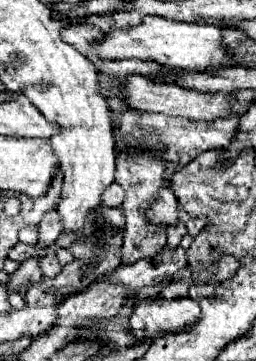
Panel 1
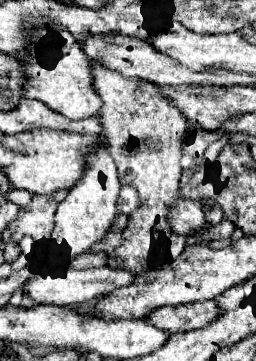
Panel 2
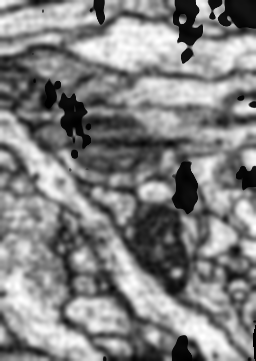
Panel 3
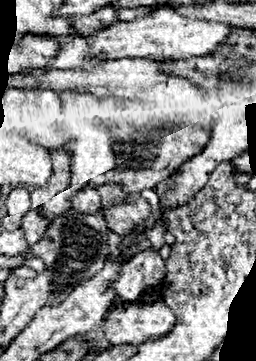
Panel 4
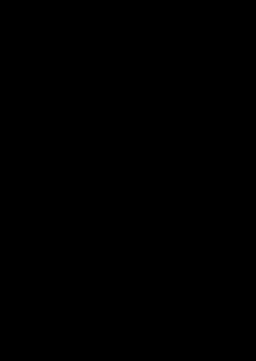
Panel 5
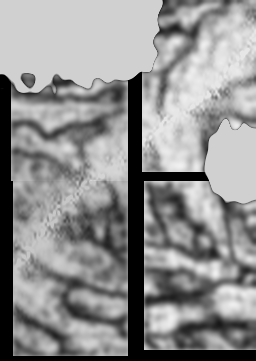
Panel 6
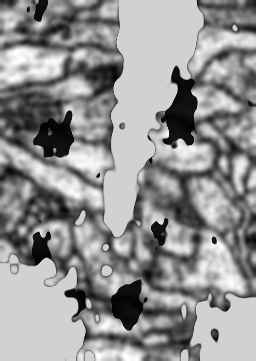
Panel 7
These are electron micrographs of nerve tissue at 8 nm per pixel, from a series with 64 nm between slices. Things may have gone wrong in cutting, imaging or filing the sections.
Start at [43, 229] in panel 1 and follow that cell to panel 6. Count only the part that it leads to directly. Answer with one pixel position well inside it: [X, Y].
[246, 251]

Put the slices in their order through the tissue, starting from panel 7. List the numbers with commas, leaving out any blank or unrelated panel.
7, 2, 6, 1, 4, 3

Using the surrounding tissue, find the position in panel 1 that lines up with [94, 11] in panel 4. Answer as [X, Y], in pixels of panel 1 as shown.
[72, 19]

